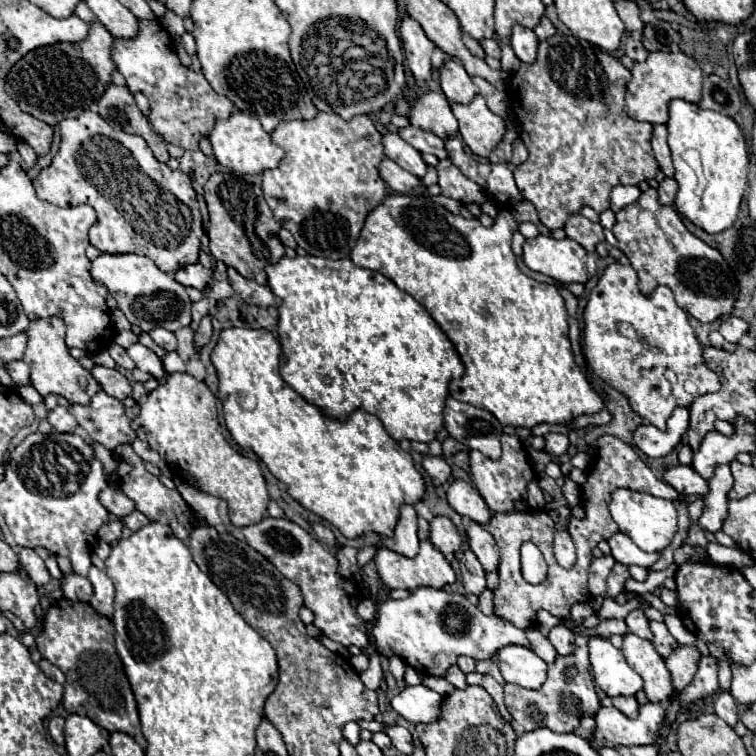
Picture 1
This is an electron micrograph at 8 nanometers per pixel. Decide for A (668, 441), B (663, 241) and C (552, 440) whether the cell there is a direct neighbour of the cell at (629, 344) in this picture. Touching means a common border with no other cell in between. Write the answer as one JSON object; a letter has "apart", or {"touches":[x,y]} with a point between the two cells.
{"A":{"touches":[667,419]},"B":{"touches":[656,288]},"C":"apart"}

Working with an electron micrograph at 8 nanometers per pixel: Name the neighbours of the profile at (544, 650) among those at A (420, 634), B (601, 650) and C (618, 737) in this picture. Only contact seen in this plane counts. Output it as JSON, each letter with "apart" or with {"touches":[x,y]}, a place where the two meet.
{"A":{"touches":[527,639]},"B":"apart","C":"apart"}

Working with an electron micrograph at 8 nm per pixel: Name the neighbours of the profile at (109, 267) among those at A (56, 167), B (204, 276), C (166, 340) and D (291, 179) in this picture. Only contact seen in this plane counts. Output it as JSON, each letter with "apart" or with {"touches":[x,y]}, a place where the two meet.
{"A":{"touches":[141,255]},"B":{"touches":[178,281]},"C":{"touches":[162,327]},"D":"apart"}

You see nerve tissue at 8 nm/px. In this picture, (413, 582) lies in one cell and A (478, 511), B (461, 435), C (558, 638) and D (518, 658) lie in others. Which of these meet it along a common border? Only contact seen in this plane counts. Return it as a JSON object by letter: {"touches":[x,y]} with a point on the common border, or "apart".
{"A":"apart","B":"apart","C":"apart","D":"apart"}

